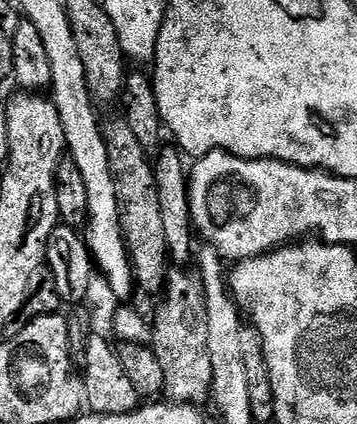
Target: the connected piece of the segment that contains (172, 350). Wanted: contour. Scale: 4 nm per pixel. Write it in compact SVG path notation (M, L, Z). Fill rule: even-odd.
M190 269L174 270L165 276L166 296L158 307L158 316L154 321L152 319L152 348L164 373L165 398L175 403L202 405L205 399L211 398L213 385L213 369L212 361L209 360L208 329L206 328L205 286L194 271L192 273L186 271Z

